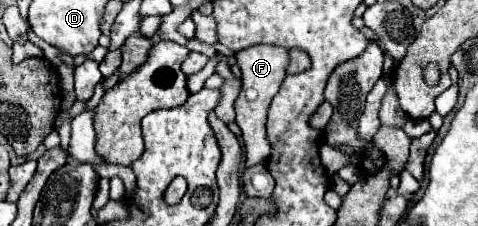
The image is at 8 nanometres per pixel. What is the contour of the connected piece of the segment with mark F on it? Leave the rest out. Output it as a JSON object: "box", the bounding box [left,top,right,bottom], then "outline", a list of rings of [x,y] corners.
{"box":[235,45,289,167],"outline":[[[255,45],[249,49],[243,49],[239,53],[235,53],[237,65],[241,69],[241,93],[235,101],[235,111],[237,111],[237,125],[243,133],[243,141],[245,141],[245,167],[253,167],[257,163],[265,163],[269,153],[271,153],[271,145],[265,139],[265,121],[267,121],[267,109],[273,101],[273,97],[277,95],[281,81],[285,79],[285,67],[289,63],[287,57],[287,49],[283,47],[271,47],[271,45]]]}

